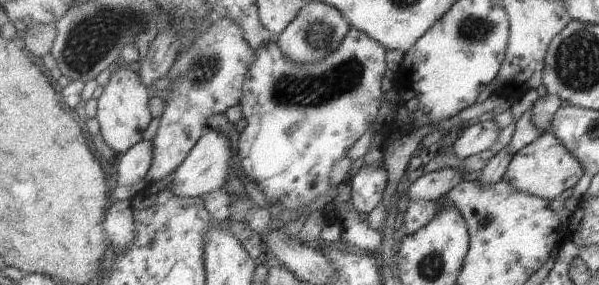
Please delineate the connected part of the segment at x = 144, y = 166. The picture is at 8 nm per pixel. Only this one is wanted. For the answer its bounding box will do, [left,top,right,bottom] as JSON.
[117,140,154,185]

